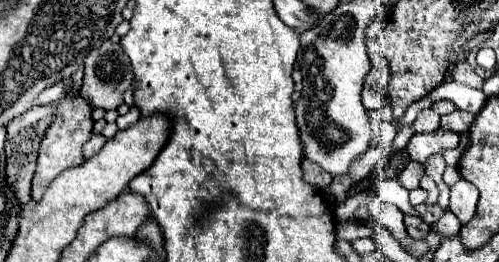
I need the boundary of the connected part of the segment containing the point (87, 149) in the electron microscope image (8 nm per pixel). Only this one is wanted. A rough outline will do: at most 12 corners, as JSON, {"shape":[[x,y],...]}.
{"shape":[[102,135],[90,137],[84,145],[84,159],[94,155],[104,147],[106,139]]}

